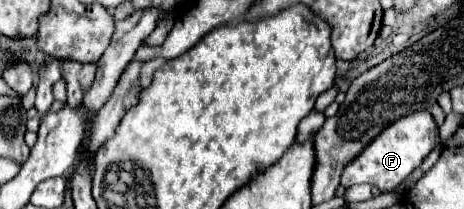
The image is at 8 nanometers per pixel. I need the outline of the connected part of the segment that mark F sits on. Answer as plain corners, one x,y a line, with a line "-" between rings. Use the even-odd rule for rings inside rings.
411,112
409,116
403,116
401,120
395,120
393,124
389,124
389,128
385,128
385,132
381,132
377,136
377,140
371,140
363,148
363,152
359,152
359,156
355,156
351,160
351,164
345,166
345,170
341,174
341,184
345,188
349,188
349,186
369,182
369,184
377,186
381,192
391,192
439,144
441,144
439,126
435,124
431,112

